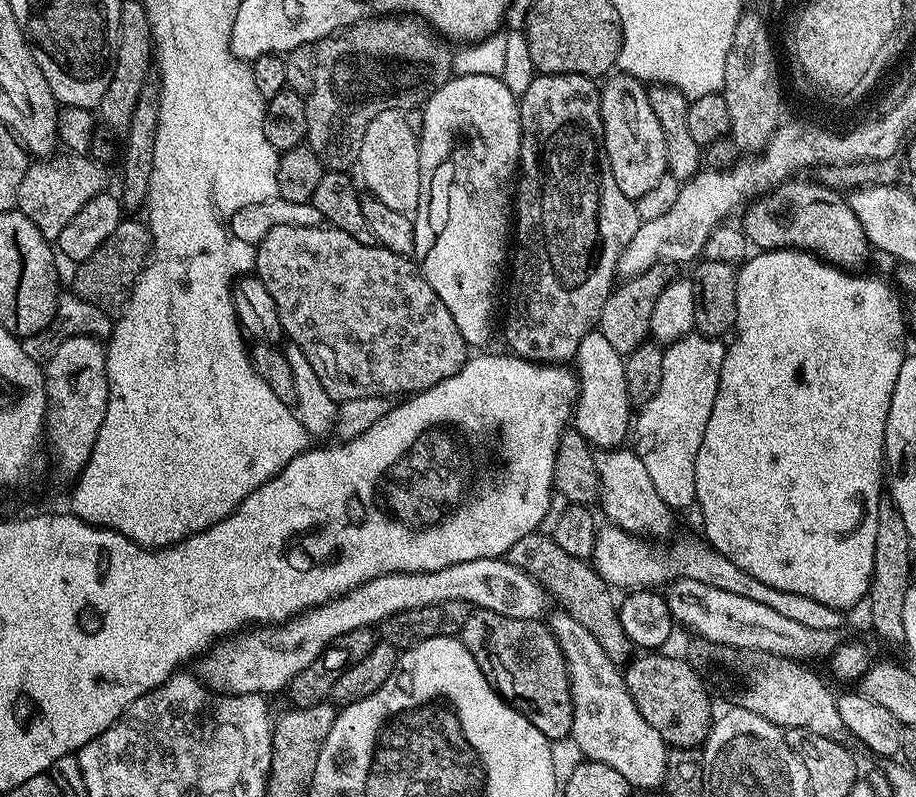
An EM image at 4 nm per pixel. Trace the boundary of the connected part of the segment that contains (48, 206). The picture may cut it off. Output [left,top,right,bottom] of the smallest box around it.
[16,154,108,242]

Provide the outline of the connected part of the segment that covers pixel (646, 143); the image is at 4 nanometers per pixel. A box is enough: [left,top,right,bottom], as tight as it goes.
[600,75,668,202]

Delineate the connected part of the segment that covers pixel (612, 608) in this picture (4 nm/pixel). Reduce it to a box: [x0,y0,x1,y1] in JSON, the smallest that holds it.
[506,530,634,666]

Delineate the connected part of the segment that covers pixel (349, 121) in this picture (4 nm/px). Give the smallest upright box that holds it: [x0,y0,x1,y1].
[306,14,453,170]

